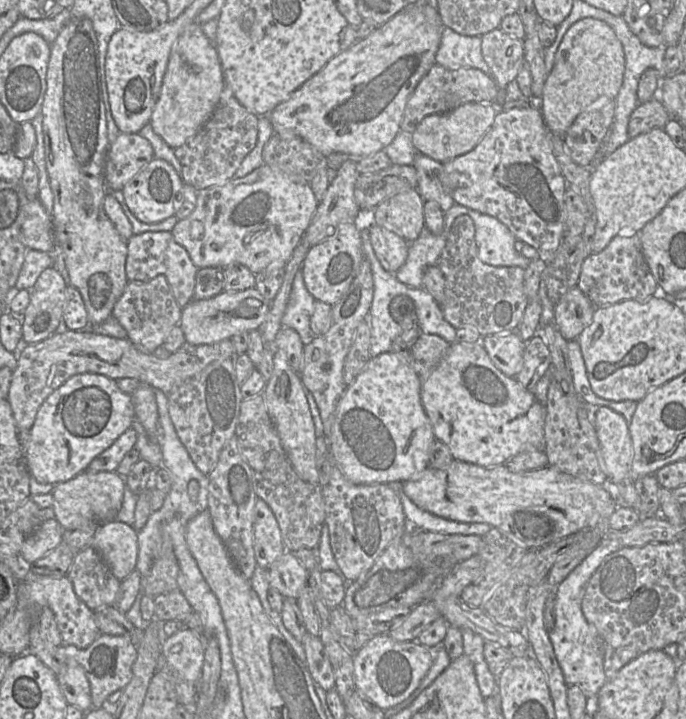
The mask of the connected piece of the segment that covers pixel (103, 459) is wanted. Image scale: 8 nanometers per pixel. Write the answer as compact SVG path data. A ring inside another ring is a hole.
M134 428L124 432L108 449L92 460L86 471L114 472L124 456L135 448L137 433Z

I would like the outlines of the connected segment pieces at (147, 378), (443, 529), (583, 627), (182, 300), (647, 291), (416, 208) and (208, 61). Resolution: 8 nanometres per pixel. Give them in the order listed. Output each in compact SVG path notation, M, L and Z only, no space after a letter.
M62 327L41 342L21 345L17 352L17 365L12 372L7 399L19 434L27 435L44 401L74 375L95 373L112 380L132 378L153 389L159 389L168 396L213 361L235 356L231 339L203 345L185 342L168 358L159 359L151 353L143 352L127 338L99 335L89 328L72 331Z
M404 482L387 483L400 497L407 522L416 530L436 532L448 535L479 535L483 536L491 526L487 523L464 523L436 516L415 505L403 491Z
M602 540L599 545L556 587L555 626L548 633L565 682L578 685L584 695L594 700L606 683L604 671L604 643L596 628L589 624L582 612L582 598L585 587L602 561L622 547L617 541Z
M169 231L143 232L132 235L127 240L125 271L128 282L146 282L159 275L165 276L173 296L181 308L193 300L198 268L185 248L175 242Z
M640 233L631 237L615 236L600 253L588 256L583 261L576 286L595 307L653 296L658 291L658 285L645 261Z
M408 189L380 203L371 213L371 223L393 231L411 243L425 227L424 202L417 189Z
M195 21L180 35L171 50L149 124L169 147L176 149L210 119L224 87L216 47L204 34L202 25Z

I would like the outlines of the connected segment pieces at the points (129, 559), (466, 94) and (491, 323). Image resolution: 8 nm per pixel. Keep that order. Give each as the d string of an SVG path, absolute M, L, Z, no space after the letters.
M112 520L99 525L91 542L113 575L123 581L136 570L138 538L133 526Z
M435 63L407 100L400 130L413 133L428 115L449 112L467 102L497 103L501 93L493 77L476 68L448 69Z
M460 215L454 220L436 266L445 278L445 301L440 307L444 319L455 329L471 326L485 337L518 328L530 301L524 290L525 270L484 264L478 258L475 227L470 216Z

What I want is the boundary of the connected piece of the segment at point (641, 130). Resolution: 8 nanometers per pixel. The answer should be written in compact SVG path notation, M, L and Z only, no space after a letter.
M652 98L646 103L638 104L630 116L628 124L628 136L635 138L647 133L654 128L664 128L670 115L662 102Z

